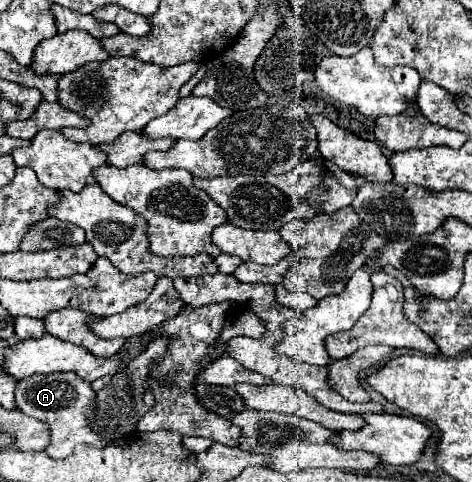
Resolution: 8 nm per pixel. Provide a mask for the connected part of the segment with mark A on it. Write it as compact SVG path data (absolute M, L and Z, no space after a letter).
M54 372L48 376L34 374L16 384L16 408L50 426L50 444L44 448L50 458L66 458L78 444L90 444L96 448L106 446L90 428L86 416L86 410L94 408L94 396L96 392L92 390L92 384L80 378L76 372Z

